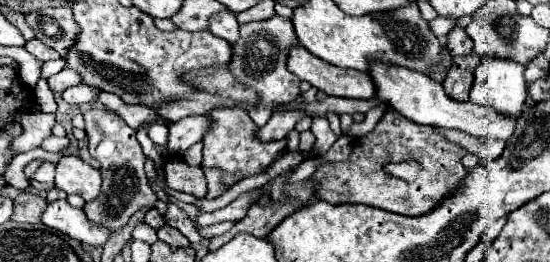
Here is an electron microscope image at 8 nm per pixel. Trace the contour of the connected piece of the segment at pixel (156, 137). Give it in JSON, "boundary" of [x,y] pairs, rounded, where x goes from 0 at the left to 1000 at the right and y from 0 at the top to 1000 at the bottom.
{"boundary":[[[273,469],[269,515],[273,515],[273,531],[276,531],[284,553],[295,553],[295,561],[302,561],[302,553],[305,553],[305,485],[302,485],[302,477]]]}

